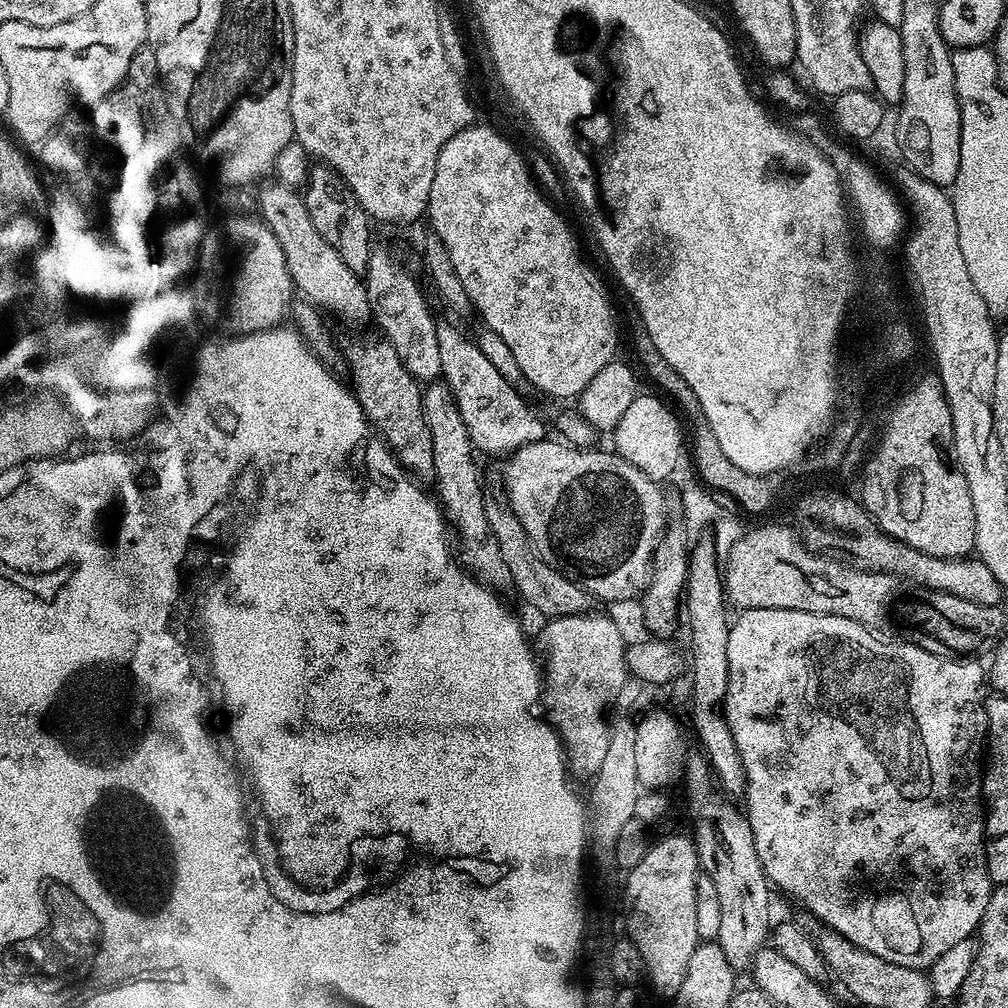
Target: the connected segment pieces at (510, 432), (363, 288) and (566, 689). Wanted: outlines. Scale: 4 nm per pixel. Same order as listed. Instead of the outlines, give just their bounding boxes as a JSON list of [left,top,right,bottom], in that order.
[[437,323,545,458],[258,182,373,324],[541,610,630,777]]

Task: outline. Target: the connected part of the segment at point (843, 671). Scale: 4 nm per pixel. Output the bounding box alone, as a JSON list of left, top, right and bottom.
[724,608,994,970]

